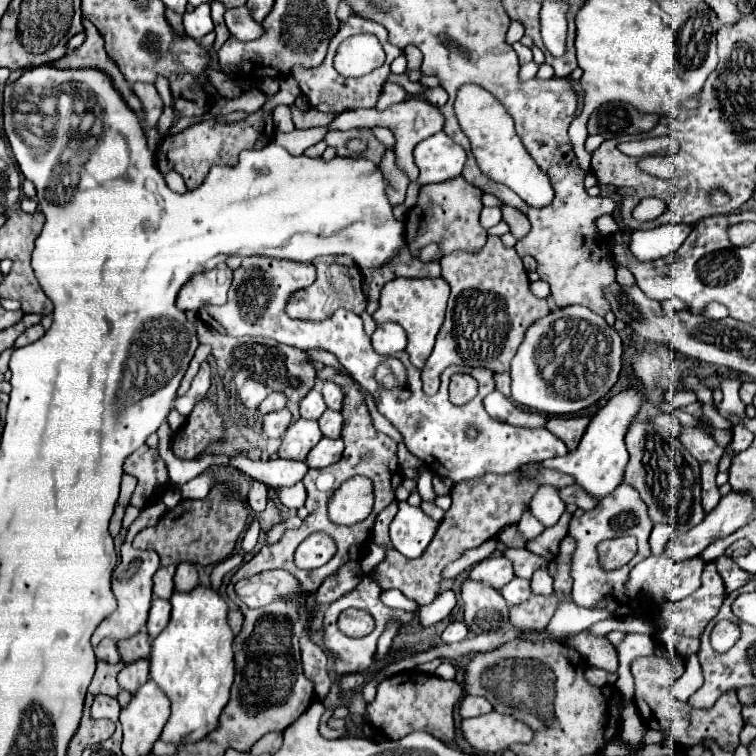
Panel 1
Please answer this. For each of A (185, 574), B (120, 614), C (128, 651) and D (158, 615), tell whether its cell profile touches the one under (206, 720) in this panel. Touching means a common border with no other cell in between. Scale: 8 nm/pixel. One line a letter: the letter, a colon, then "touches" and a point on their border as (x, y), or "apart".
A: touches (188, 590)
B: apart
C: touches (150, 648)
D: touches (168, 620)

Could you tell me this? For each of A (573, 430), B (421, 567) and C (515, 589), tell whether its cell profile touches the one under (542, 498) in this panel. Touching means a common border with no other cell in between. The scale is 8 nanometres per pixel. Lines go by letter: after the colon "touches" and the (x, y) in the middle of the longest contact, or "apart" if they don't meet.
A: apart
B: touches (537, 490)
C: apart

